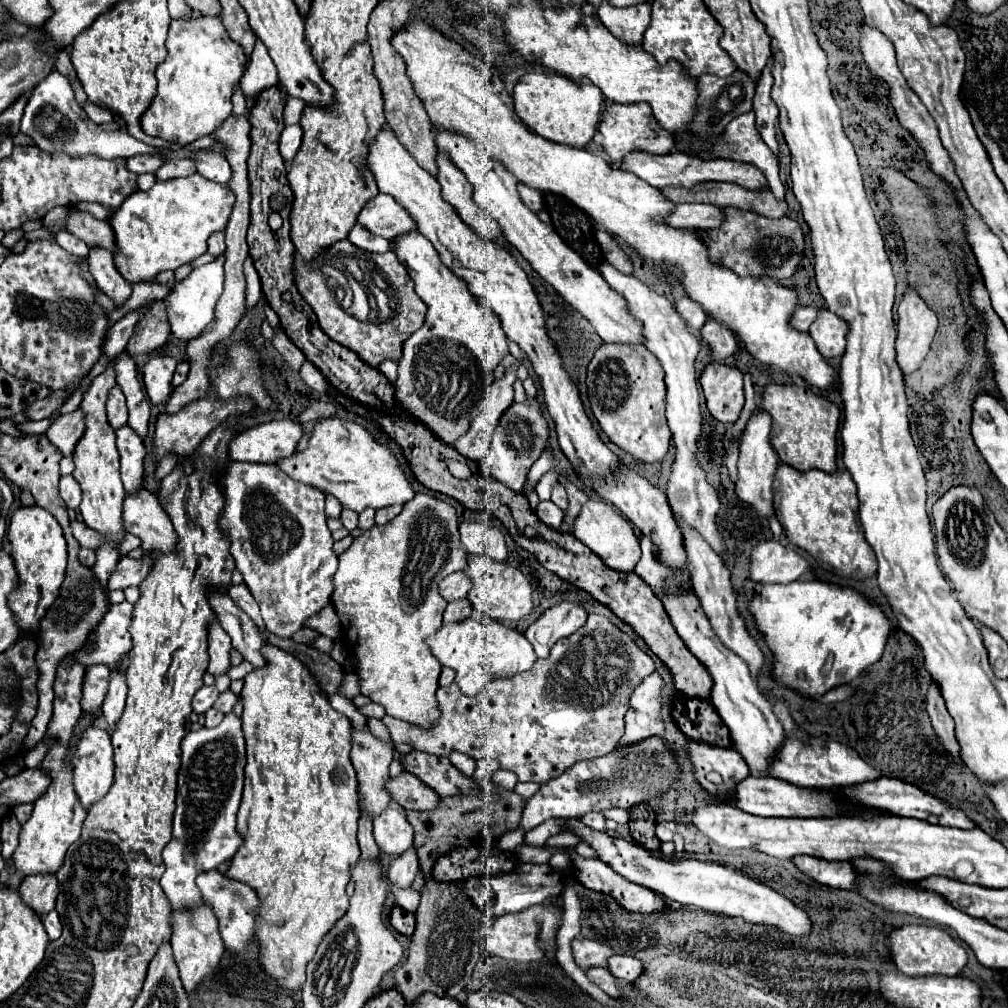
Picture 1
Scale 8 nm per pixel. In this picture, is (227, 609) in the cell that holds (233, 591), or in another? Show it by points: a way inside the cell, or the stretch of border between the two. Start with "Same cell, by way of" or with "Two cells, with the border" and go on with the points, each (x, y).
Two cells, with the border (227, 591), (227, 594), (235, 601), (235, 604), (262, 631)

